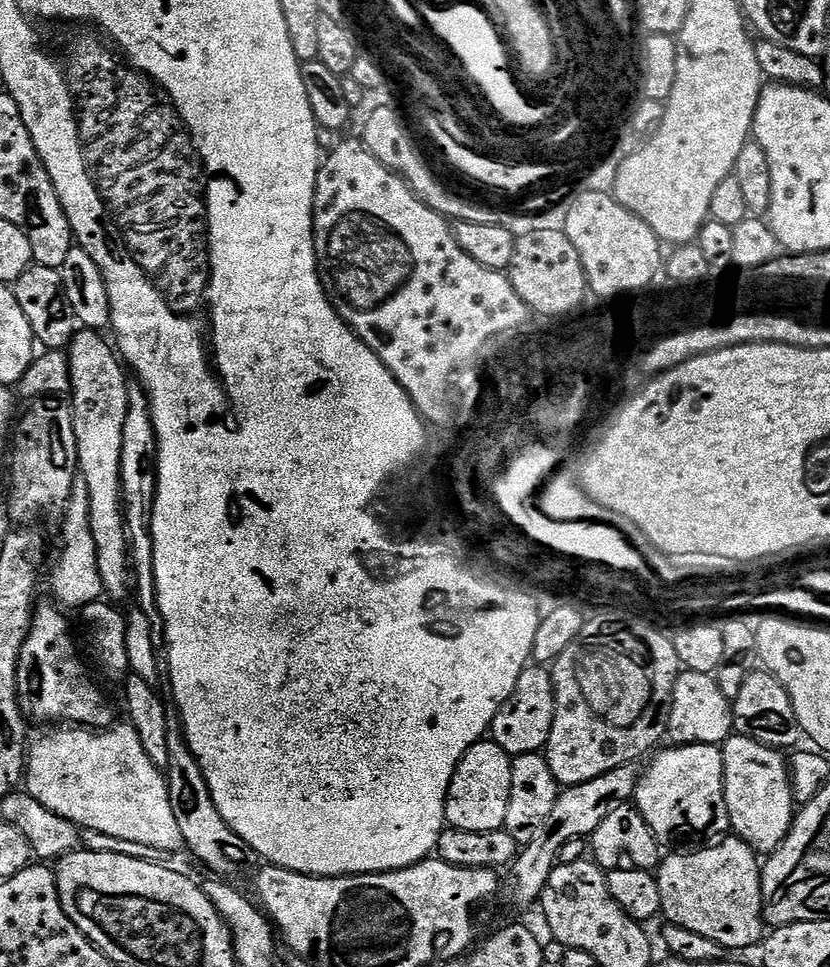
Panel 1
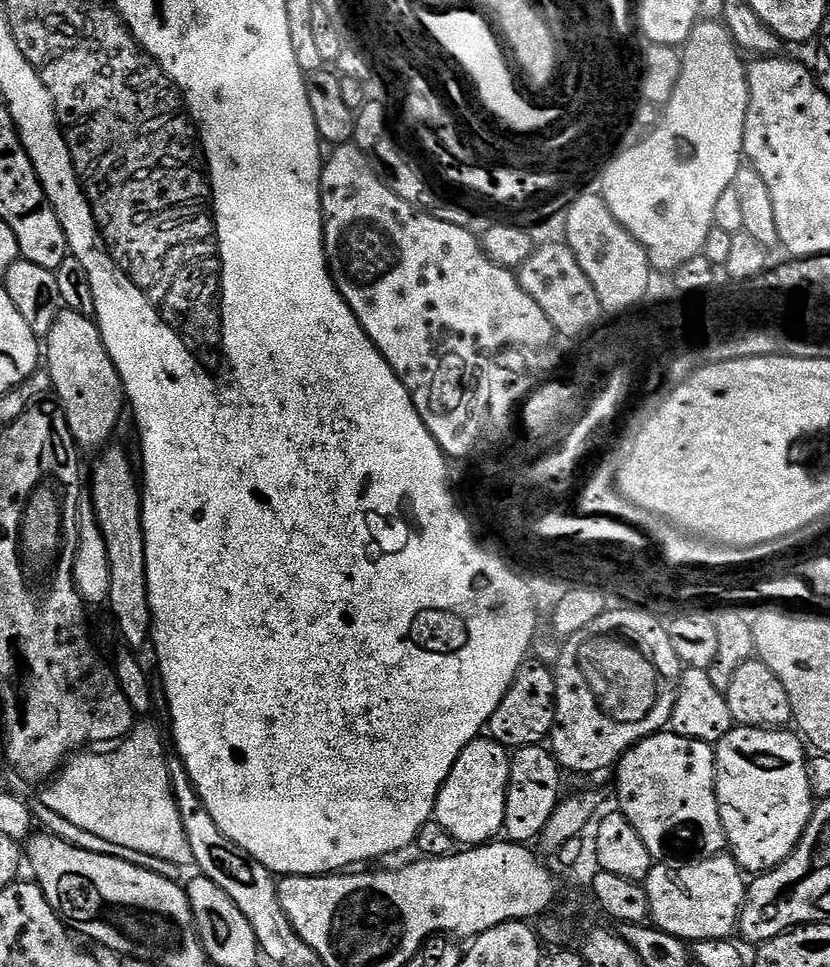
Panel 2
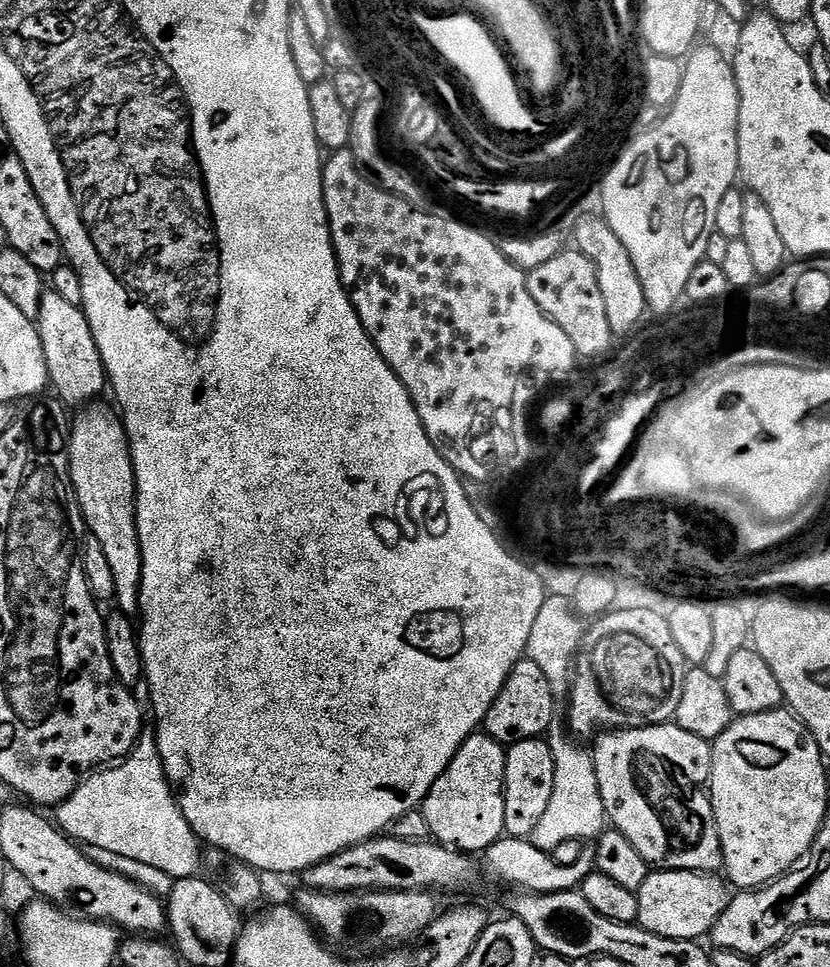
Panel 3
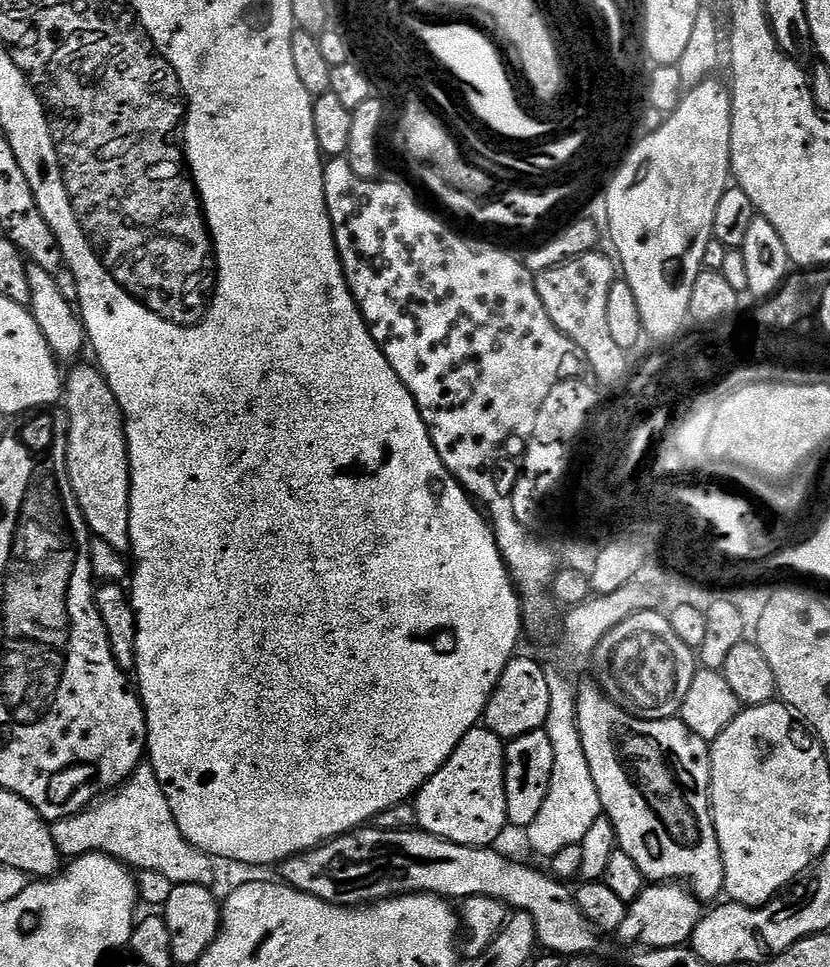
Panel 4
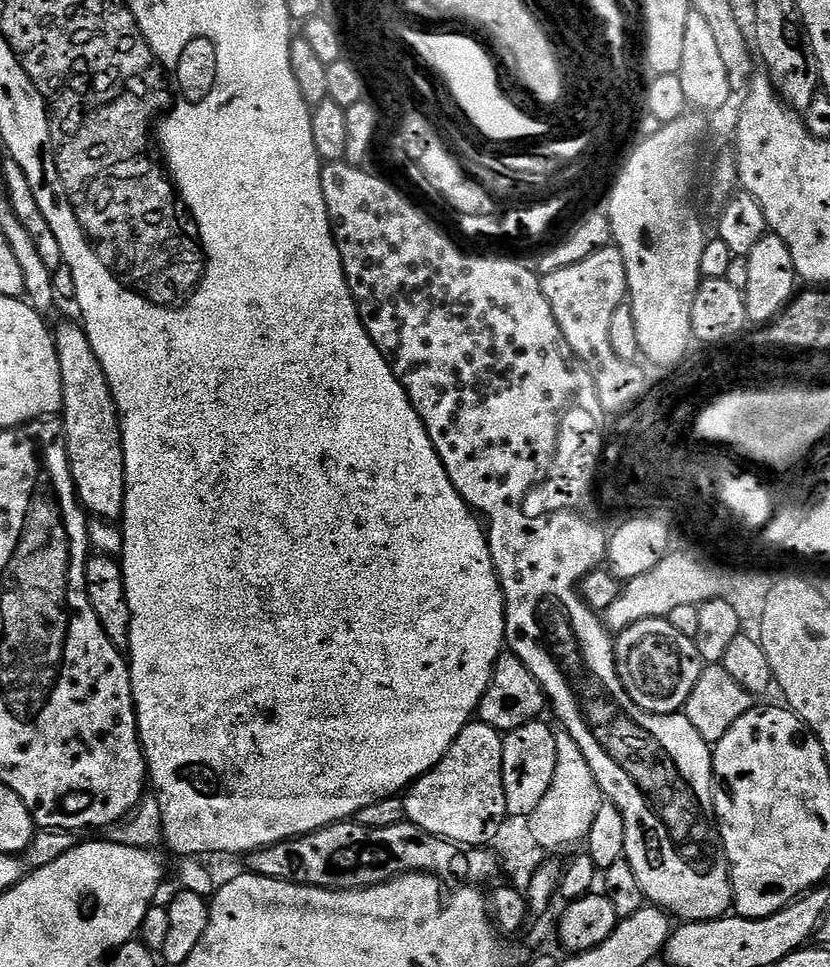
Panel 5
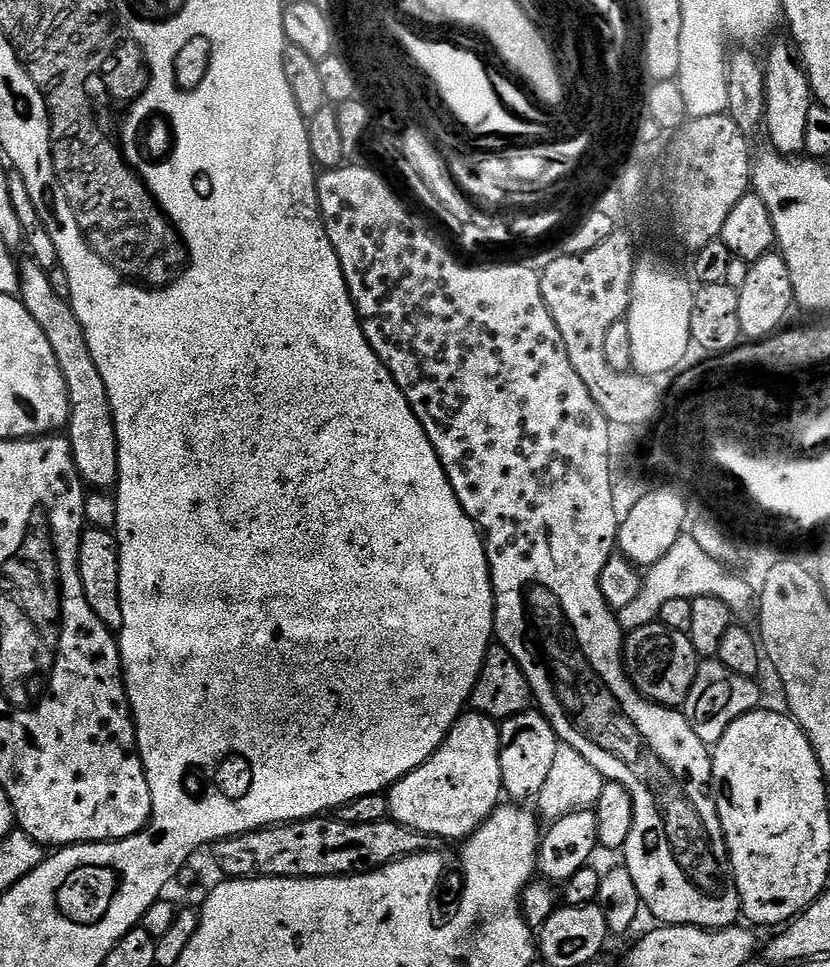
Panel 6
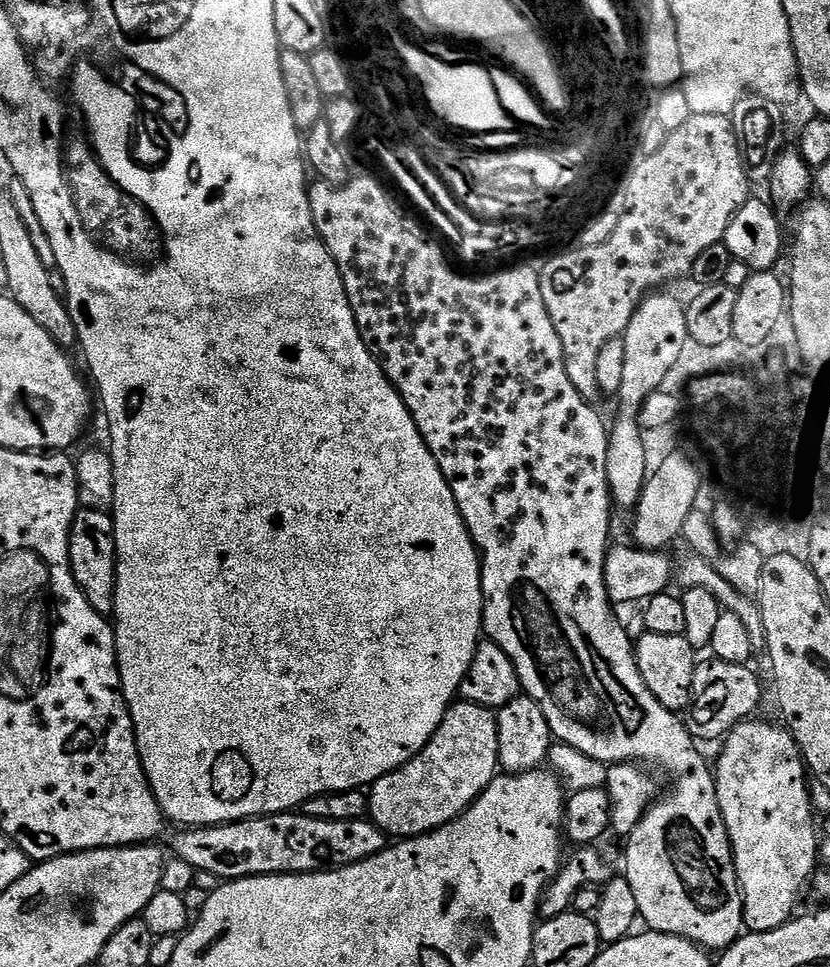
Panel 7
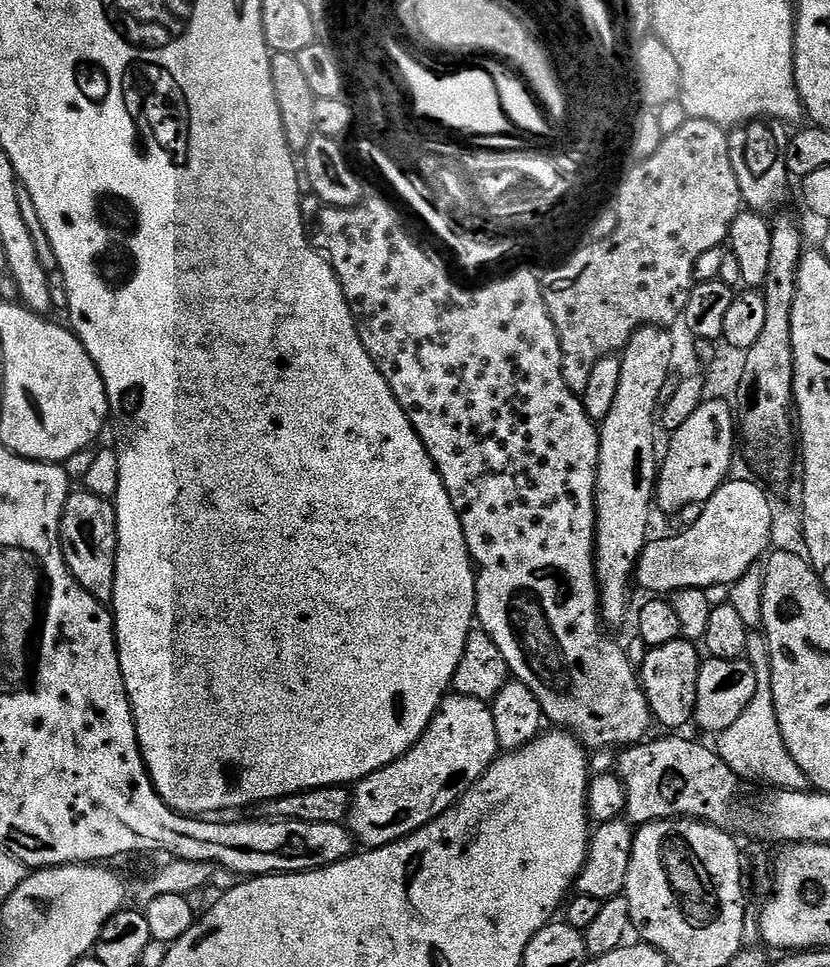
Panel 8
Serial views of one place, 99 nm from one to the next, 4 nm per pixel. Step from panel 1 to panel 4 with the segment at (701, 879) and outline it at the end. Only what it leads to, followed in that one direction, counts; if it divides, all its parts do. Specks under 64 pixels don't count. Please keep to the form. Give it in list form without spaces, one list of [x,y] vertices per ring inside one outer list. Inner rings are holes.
[[[656,882],[645,887],[644,893],[628,905],[618,936],[628,944],[640,943],[641,949],[678,948],[692,939],[702,915],[701,901],[680,882]]]

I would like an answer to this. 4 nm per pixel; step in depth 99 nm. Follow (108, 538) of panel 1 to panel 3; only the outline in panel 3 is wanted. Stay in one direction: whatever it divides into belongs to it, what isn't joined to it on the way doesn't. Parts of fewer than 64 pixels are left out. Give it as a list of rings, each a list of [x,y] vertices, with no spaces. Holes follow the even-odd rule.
[[[46,290],[40,299],[38,318],[34,323],[42,342],[51,391],[56,391],[53,393],[68,406],[87,406],[103,397],[100,395],[106,392],[108,373],[104,370],[102,354],[98,354],[98,346],[83,307],[66,302],[62,294]]]

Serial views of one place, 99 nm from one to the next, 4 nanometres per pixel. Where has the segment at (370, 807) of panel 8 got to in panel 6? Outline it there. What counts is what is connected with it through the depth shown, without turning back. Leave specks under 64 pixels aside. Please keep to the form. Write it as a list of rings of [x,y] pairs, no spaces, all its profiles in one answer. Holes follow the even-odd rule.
[[[468,710],[456,719],[454,726],[446,734],[442,746],[438,746],[438,750],[430,759],[422,762],[418,770],[410,770],[410,774],[403,776],[388,789],[386,793],[388,815],[396,823],[415,832],[423,832],[429,838],[441,836],[444,840],[463,842],[479,830],[482,822],[486,822],[486,818],[501,803],[503,786],[500,765],[500,724],[480,712]]]

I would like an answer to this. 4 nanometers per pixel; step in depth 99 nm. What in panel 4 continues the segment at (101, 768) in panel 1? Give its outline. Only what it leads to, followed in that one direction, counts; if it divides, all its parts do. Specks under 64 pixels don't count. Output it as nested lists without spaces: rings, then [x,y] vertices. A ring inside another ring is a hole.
[[[142,762],[132,772],[132,776],[124,781],[114,794],[101,798],[91,806],[79,812],[77,816],[51,821],[54,846],[61,857],[75,858],[84,856],[88,852],[101,852],[113,856],[116,860],[128,865],[129,869],[140,872],[163,874],[174,884],[207,884],[215,885],[217,861],[202,850],[190,846],[186,838],[182,838],[182,830],[178,830],[178,822],[170,810],[170,802],[166,802],[164,788],[158,782],[158,774],[154,774],[152,765]]]

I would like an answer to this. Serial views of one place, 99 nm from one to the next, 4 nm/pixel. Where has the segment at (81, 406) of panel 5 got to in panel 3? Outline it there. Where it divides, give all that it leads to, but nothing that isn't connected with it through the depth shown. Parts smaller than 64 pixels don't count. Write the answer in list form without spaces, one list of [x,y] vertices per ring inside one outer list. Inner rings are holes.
[[[93,402],[81,407],[80,412],[70,424],[68,438],[68,469],[72,479],[72,489],[84,516],[84,527],[98,543],[106,554],[110,571],[114,573],[114,601],[119,611],[130,617],[135,617],[140,610],[140,587],[142,586],[142,546],[138,538],[136,525],[136,475],[128,435],[124,429],[121,413],[115,407],[107,408],[104,402]]]

